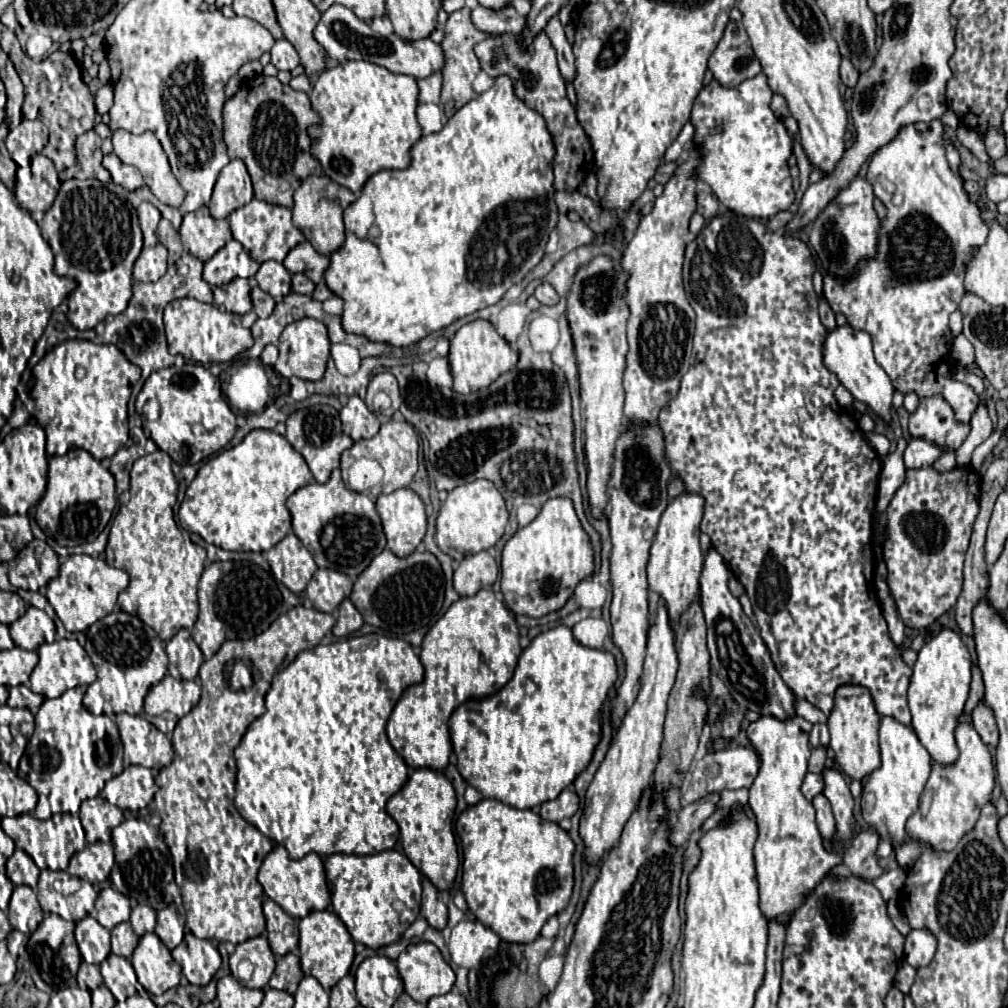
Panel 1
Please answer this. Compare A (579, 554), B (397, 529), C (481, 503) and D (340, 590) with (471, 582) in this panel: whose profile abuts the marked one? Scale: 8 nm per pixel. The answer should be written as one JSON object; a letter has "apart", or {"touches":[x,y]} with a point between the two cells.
{"A":{"touches":[499,572]},"B":"apart","C":{"touches":[480,550]},"D":"apart"}

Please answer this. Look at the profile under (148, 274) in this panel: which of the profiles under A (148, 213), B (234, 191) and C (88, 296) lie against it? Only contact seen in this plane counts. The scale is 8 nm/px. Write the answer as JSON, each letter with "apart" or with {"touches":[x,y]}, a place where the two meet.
{"A":{"touches":[150,246]},"B":"apart","C":{"touches":[137,257]}}

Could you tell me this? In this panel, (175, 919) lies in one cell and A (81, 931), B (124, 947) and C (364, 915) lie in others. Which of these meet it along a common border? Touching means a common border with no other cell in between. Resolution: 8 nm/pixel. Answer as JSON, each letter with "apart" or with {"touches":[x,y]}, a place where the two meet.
{"A":"apart","B":"apart","C":"apart"}

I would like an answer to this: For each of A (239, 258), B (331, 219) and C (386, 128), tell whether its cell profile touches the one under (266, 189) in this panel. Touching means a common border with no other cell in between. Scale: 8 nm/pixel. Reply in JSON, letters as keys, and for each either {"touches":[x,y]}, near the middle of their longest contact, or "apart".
{"A":"apart","B":{"touches":[301,183]},"C":{"touches":[309,135]}}

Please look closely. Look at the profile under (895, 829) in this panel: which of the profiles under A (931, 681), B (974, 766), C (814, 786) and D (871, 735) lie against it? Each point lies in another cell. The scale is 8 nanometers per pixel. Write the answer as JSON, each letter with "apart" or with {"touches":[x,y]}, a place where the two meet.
{"A":{"touches":[921,742]},"B":{"touches":[918,800]},"C":"apart","D":{"touches":[879,749]}}

